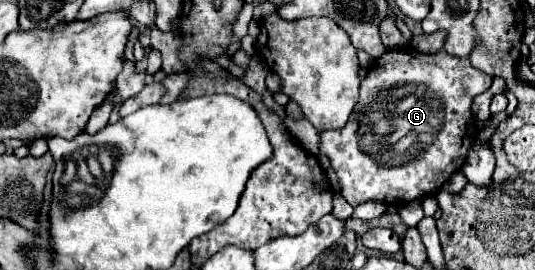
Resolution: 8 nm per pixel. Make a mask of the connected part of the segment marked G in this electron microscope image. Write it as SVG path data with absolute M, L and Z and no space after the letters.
M392 50L376 58L360 86L360 100L344 128L320 132L320 152L332 162L342 184L342 196L348 204L358 206L368 200L384 204L410 202L418 196L432 194L466 162L468 150L478 138L472 116L474 96L488 90L492 76L478 72L468 58L452 56L444 50L436 54Z

